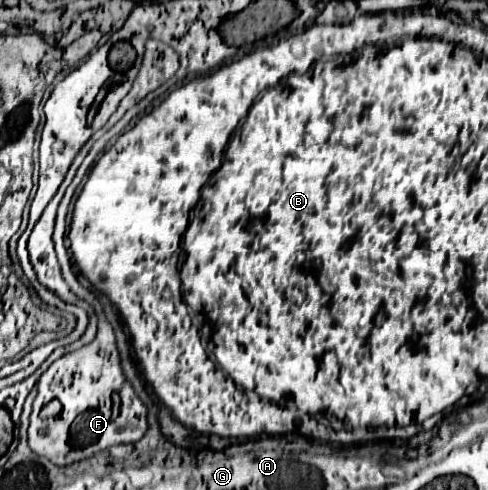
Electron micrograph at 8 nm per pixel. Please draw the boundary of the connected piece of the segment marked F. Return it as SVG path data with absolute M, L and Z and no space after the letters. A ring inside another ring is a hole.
M114 132L104 134L90 150L90 154L86 156L84 164L80 166L74 182L68 186L60 208L58 208L58 216L56 216L56 230L54 230L54 244L56 244L56 252L58 252L58 260L62 266L62 276L68 282L70 290L88 300L96 314L98 314L98 334L94 338L94 342L90 342L88 346L82 346L80 350L68 352L62 358L58 358L38 380L38 396L34 400L34 412L30 416L30 428L28 428L28 444L30 448L38 454L48 458L50 462L54 462L56 466L66 466L72 462L80 462L84 458L88 458L94 452L106 450L110 446L116 444L128 444L128 442L138 442L146 430L148 430L148 410L144 406L144 402L138 398L138 394L134 392L134 388L130 386L130 382L126 382L124 374L122 374L122 366L120 366L120 354L116 348L116 338L114 338L114 330L110 326L110 322L106 322L104 316L104 304L92 294L88 292L76 278L76 274L72 272L70 266L70 258L68 258L68 250L64 244L64 234L66 234L66 214L68 214L68 206L70 200L74 196L76 186L80 184L80 180L84 178L86 170L90 168L90 164L94 162L94 158L100 154L100 150L104 150L104 146L108 144L108 140L114 136ZM58 400L62 410L58 416L48 418L42 416L42 410L52 402ZM74 426L74 440L70 438L70 428Z

